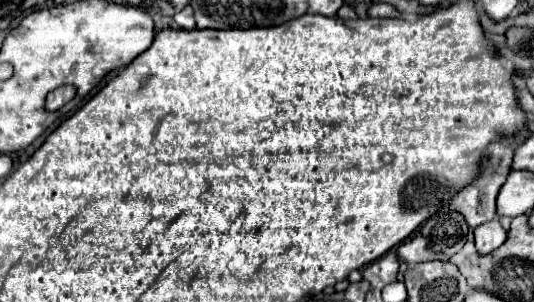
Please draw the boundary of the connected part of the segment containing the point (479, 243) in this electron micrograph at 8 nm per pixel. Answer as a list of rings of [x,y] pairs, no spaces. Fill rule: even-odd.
[[[498,218],[490,220],[486,224],[480,224],[474,230],[474,244],[480,254],[494,252],[496,248],[500,248],[504,244],[504,240],[506,240],[506,230],[500,226]]]

